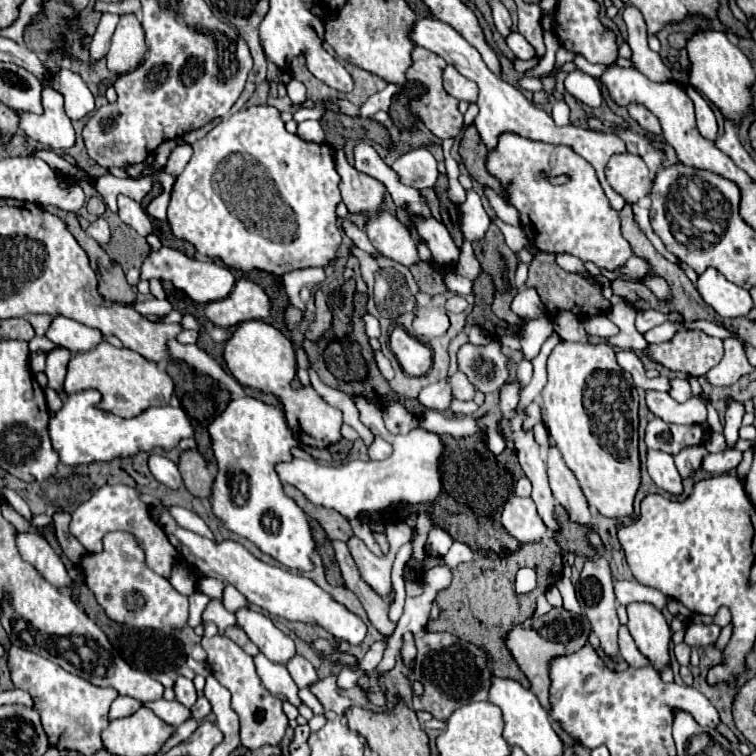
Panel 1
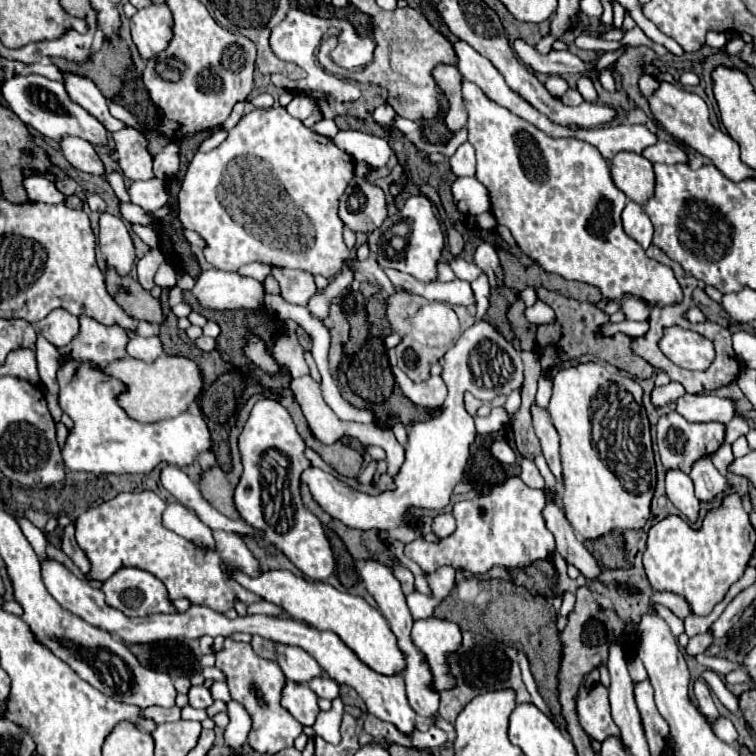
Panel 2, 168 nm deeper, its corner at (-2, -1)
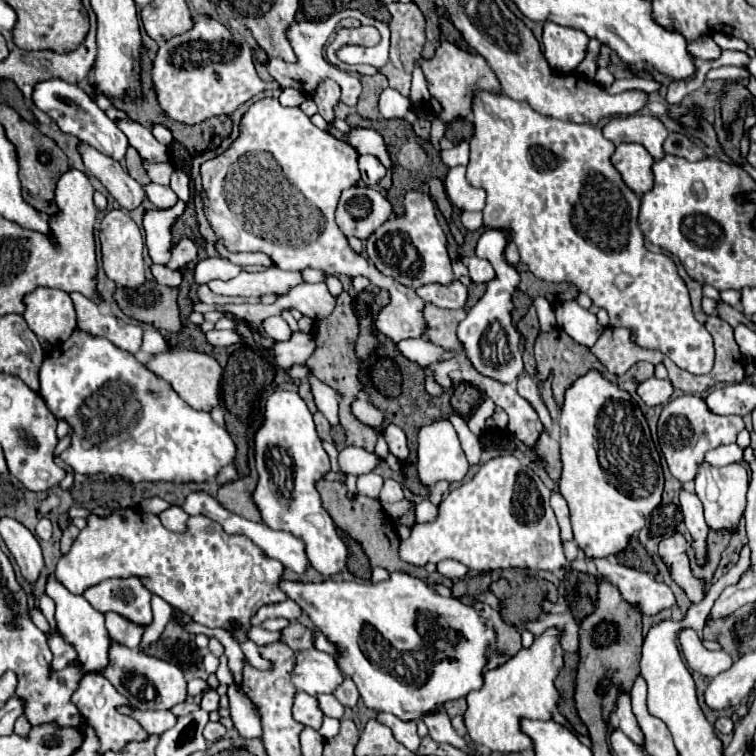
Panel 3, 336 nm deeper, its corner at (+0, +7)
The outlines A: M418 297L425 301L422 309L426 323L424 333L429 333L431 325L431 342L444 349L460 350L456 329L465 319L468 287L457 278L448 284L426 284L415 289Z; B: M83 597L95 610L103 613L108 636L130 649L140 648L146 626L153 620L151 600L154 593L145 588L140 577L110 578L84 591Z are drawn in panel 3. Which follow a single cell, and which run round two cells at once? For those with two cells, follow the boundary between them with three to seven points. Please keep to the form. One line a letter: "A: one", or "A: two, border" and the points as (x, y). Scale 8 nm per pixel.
A: two, border (426, 304), (432, 303), (446, 309), (463, 308)
B: two, border (103, 613), (108, 611), (118, 612), (134, 623), (145, 626)

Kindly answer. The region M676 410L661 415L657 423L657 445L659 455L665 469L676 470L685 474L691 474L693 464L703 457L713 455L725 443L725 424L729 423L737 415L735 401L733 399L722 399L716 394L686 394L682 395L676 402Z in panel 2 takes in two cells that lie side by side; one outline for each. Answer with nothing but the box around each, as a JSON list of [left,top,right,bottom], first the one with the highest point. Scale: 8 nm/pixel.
[[676,393,737,424],[657,411,725,474]]

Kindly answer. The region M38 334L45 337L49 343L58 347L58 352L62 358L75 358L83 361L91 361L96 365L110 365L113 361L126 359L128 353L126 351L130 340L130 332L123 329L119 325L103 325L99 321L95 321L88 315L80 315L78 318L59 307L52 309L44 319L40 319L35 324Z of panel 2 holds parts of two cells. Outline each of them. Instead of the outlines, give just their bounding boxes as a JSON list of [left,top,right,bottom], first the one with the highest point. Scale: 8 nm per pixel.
[[35,307,80,348],[58,315,130,365]]

